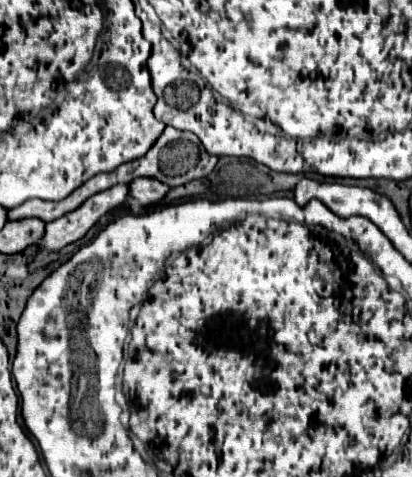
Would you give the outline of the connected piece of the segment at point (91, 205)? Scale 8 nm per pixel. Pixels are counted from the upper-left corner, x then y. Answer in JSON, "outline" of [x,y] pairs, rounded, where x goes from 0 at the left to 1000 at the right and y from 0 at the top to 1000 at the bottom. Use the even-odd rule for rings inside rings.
{"outline":[[[286,386],[272,390],[262,398],[252,398],[248,407],[228,407],[218,411],[204,432],[194,432],[189,440],[121,465],[112,474],[112,486],[92,512],[92,524],[102,528],[141,528],[155,516],[204,499],[204,491],[267,440],[286,436],[291,428],[301,428],[311,415],[311,390],[306,386]]]}

